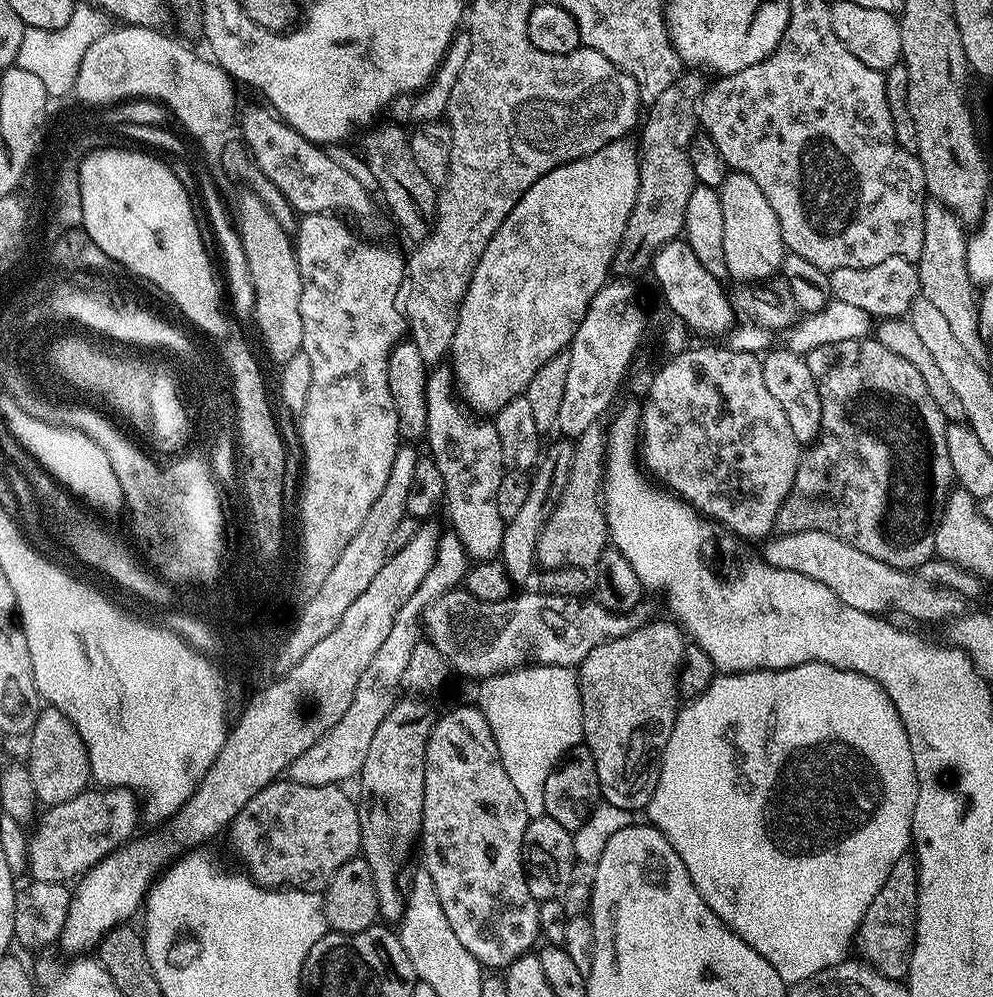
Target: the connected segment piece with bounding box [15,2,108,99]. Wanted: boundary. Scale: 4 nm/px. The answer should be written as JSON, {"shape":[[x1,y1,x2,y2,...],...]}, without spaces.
{"shape":[[82,2,76,6,66,26,59,27,58,30,25,27,15,65,37,75,50,98,60,98,67,93,69,95,75,87,78,66,85,57,86,50,108,31,106,23,108,20,103,12,95,10,89,3]]}

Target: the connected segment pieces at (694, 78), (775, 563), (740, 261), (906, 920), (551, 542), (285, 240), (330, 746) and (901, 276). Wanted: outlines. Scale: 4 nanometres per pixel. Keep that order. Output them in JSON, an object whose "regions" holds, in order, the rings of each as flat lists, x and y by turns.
{"regions":[[[696,70,681,71,680,77,646,108,648,121,639,129,638,155,640,157,640,185,634,210,626,222,622,242,612,259,612,272,620,278,636,278,652,267,654,254,666,242,677,239,684,231,686,202,696,189,697,180,691,166,689,151,698,135,698,105,704,96,706,80]],[[822,530,776,534,765,539,762,547,762,559,771,568,794,570,794,574,806,574,806,578,822,582,826,590,834,590,834,594,838,594,838,598,842,598,846,606,854,606,854,610,884,614,887,613,887,608,893,608,916,620,948,622,965,615,970,608,969,601,962,594,930,585,915,571,886,566,886,562,878,562,878,558,862,554,858,546,850,546,850,542,842,542,842,538,826,534]],[[729,171,724,184,718,188,722,198,722,222,723,237,722,243,726,249,726,266,728,275,734,281,755,282,757,280,771,280,784,267,786,249,782,238,782,226,778,222,778,214,774,214,774,206,766,202,766,194,758,187,758,182,750,178,750,174]],[[906,854,894,862,882,890,874,894,874,902,866,910,854,937,854,948,861,952,867,963,883,976,903,981,908,975,908,957,912,954,912,941,916,939,916,907,918,906,918,874,915,859]],[[597,422,574,440,576,449,570,462,570,478,566,478,566,490,558,498,550,518,544,524,542,534,536,547,536,564,541,569,546,568,583,568,595,569,598,558,609,547,608,519,604,513,604,465,608,459,608,434,603,423]],[[240,192,230,200,230,212,240,233,246,266,256,291,254,325,264,339,264,348,276,366,283,366,302,350,302,278,296,261,296,245,290,232,280,225,280,220,264,205,260,196]],[[454,534,441,535,436,551,434,566,430,566,430,572,426,578,422,578,422,584,406,602,394,618,394,626,390,626,390,635,382,641,382,647,374,653,370,666,358,678,358,686,354,690,354,702,350,702,350,710,338,718,338,722,306,754,298,754,292,765,288,767,287,779,305,784,306,786,326,786,327,784,343,785,343,780,348,780,359,773,362,762,366,762,366,750,370,750,370,741,374,738,382,718,396,704,402,692,406,665,410,662,410,650,422,636,422,617,424,609,434,602,449,588,455,588,465,579,470,567,470,557,462,546,462,542]],[[895,256,886,258,886,262,878,262,878,266,869,268,843,268,830,274,832,295,847,305,858,306,872,318,894,320,907,317,912,304,921,295,920,275,913,261]]]}

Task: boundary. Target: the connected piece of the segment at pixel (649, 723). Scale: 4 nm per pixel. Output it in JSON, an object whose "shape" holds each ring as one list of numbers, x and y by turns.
{"shape":[[668,620,641,623,622,638,594,646,594,650,590,650,590,654,586,654,584,661,578,665,583,743,591,750,594,766,598,770,600,795,603,803,622,806,631,813,635,813,636,808,647,809,652,801,660,777,660,758,666,750,666,742,670,742,670,730,674,730,676,713,682,707,680,663,684,657,686,636,679,624]]}

